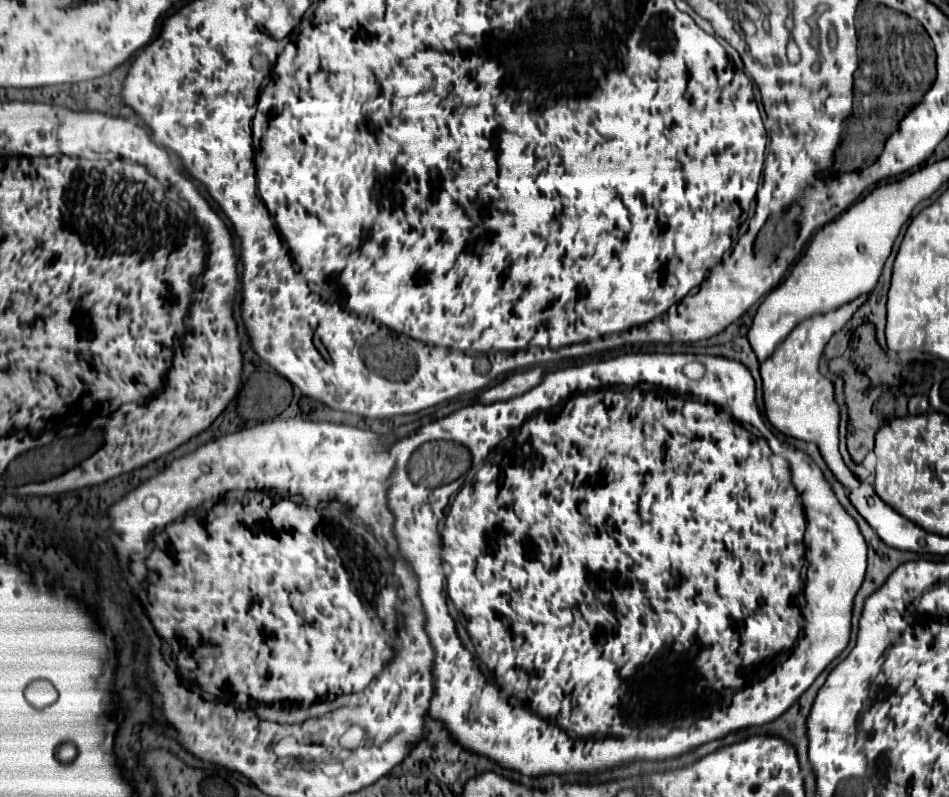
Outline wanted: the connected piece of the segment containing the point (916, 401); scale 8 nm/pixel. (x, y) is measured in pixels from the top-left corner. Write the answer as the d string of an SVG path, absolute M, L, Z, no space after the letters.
M914 395L914 397L910 397L910 401L908 401L908 413L918 415L918 413L926 413L928 409L930 409L930 405L928 405L928 397L926 395Z

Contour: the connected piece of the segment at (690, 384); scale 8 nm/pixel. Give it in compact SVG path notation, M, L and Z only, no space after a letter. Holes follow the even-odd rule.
M624 353L624 355L618 355L618 357L612 357L612 359L604 359L604 361L598 361L598 363L594 363L594 361L590 361L590 363L584 363L584 365L576 365L576 367L566 367L566 369L560 369L560 371L552 371L552 373L548 373L548 375L546 375L546 377L544 377L544 379L542 379L542 383L540 383L540 385L536 385L536 387L534 387L534 389L530 389L530 391L526 391L526 393L522 393L522 395L518 395L518 397L512 397L512 399L508 399L508 401L496 401L496 403L490 403L490 405L482 405L482 403L472 403L472 405L468 405L468 407L462 407L462 409L458 409L458 411L454 411L454 413L450 413L450 415L446 415L446 417L442 417L442 419L436 419L436 421L428 421L428 423L424 423L424 425L422 425L422 427L418 427L418 429L416 429L416 431L414 431L414 433L410 433L410 435L408 435L408 437L402 437L402 439L398 439L398 441L396 441L396 443L394 443L394 445L392 445L392 447L390 447L390 455L392 455L392 459L394 459L394 471L392 471L392 477L390 477L390 481L388 481L388 491L386 491L386 499L388 499L388 509L390 509L390 511L392 511L392 515L394 515L394 535L396 535L396 539L398 539L398 549L400 549L400 555L402 555L402 559L404 559L404 561L406 561L406 563L408 563L408 565L410 565L410 569L412 569L412 571L414 571L414 575L416 575L416 579L418 579L418 597L420 597L420 601L422 601L422 609L424 609L424 615L426 615L426 633L428 633L428 637L430 637L430 643L432 643L432 649L434 649L434 663L432 663L432 685L434 685L434 695L432 695L432 699L430 699L430 707L428 707L428 715L430 715L430 717L432 717L432 719L436 719L436 721L440 721L440 723L444 723L444 727L448 727L448 731L452 731L452 739L456 739L456 743L460 743L460 745L462 745L462 747L464 747L464 749L466 749L466 751L476 751L476 755L484 755L484 757L488 757L488 759L492 759L492 761L494 761L494 763L498 763L498 765L500 765L500 767L504 767L504 769L510 769L510 771L518 771L518 773L520 773L520 775L524 775L524 777L530 777L530 779L534 779L534 777L550 777L550 775L566 775L566 773L578 773L578 775L598 775L598 773L604 773L604 771L610 771L610 769L618 769L618 767L626 767L626 765L630 765L630 763L636 763L636 761L666 761L666 759L676 759L676 757L680 757L680 755L684 755L684 753L688 753L688 751L694 751L694 749L696 749L696 747L700 747L700 745L704 745L704 743L710 743L710 741L716 741L716 739L722 739L722 737L726 737L726 735L730 735L730 733L734 733L734 731L740 731L740 729L746 729L746 727L754 727L754 725L766 725L766 723L772 723L772 721L774 721L774 719L778 719L778 717L780 717L780 715L782 715L782 713L784 713L784 711L788 711L788 707L792 707L792 705L794 705L794 703L796 703L796 701L798 701L798 697L800 697L800 695L802 695L802 693L804 693L804 691L806 691L806 689L808 689L808 687L810 687L810 685L812 685L812 683L814 683L814 679L816 679L816 677L818 677L818 675L820 675L820 673L822 673L822 671L824 671L824 669L826 669L826 665L828 665L828 663L830 663L830 661L832 661L832 659L834 659L834 657L838 657L838 655L840 655L840 653L842 653L842 651L844 651L844 647L846 647L846 645L848 645L848 641L850 641L850 617L852 617L852 601L854 601L854 595L856 595L856 593L858 593L858 589L860 589L860 585L862 585L862 581L864 581L864 571L866 571L866 541L864 541L864 537L862 537L862 535L860 535L860 529L858 529L858 525L856 525L856 521L854 521L854 519L852 519L852 517L850 517L850 515L848 515L848 513L846 513L846 509L844 509L844 507L842 507L842 505L840 505L840 503L838 503L838 499L836 499L836 495L834 495L834 493L832 493L832 489L830 489L830 485L828 485L828 483L826 483L826 481L824 481L824 477L822 477L822 473L820 473L820 469L818 469L818 467L816 467L816 465L814 465L814 463L812 463L812 459L810 459L810 457L808 457L808 455L804 455L804 453L802 453L802 451L792 451L792 453L786 453L786 451L784 451L784 449L782 449L782 445L780 445L780 441L778 441L778 437L776 437L776 435L774 435L774 433L772 433L772 431L770 431L770 429L768 429L768 427L766 427L766 425L764 425L764 419L762 419L762 415L760 415L760 411L758 411L758 407L756 407L756 399L754 399L754 397L756 397L756 387L754 387L754 379L752 379L752 375L750 375L750 371L748 371L748 367L744 367L744 365L742 365L742 363L738 363L738 361L734 361L734 359L726 359L726 357L714 357L714 355L682 355L682 353ZM688 361L700 361L700 363L702 363L702 365L704 365L704 367L706 367L706 373L704 373L704 377L702 377L702 379L698 379L698 381L692 381L692 379L688 379L688 377L686 377L686 375L684 375L684 371L682 371L682 369L684 369L684 365L686 365L686 363L688 363ZM640 383L658 383L658 385L662 385L662 387L666 387L666 389L672 389L672 391L676 391L676 393L688 393L688 391L690 391L690 395L692 395L692 397L694 397L694 399L698 399L698 401L702 401L702 403L698 403L698 401L686 401L686 399L682 399L682 397L680 397L680 395L674 395L674 393L672 393L672 391L664 391L664 389L662 389L662 387L656 387L656 385L650 385L650 387L634 387L634 385L640 385ZM740 423L742 423L742 425L752 425L752 427L756 427L756 429L758 429L758 431L760 431L760 433L762 433L762 435L764 435L764 437L756 437L756 435L754 435L754 433L750 433L750 431L746 431L746 429L744 429L744 427L742 427L742 425L740 425ZM512 427L520 427L520 429L518 429L518 433L516 433L516 431L514 431L514 433L512 433L512 435L510 435L510 437L508 437L508 439L506 439L506 435L508 435L508 433L510 433L510 429L512 429ZM436 439L446 439L446 441L456 441L456 443L460 443L460 445L464 445L464 447L466 447L466 449L468 449L468 451L470 451L470 455L472 455L472 463L478 463L478 461L484 461L484 459L486 459L486 455L488 455L488 451L490 451L490 449L492 449L492 447L494 447L494 445L498 445L498 443L500 443L500 441L502 441L502 439L504 439L504 441L502 441L502 443L500 443L500 445L498 445L498 447L496 447L496 449L492 449L492 455L488 455L488 459L486 459L486 461L484 461L484 465L482 465L482 467L480 467L480 469L478 469L478 471L476 471L476 475L474 475L474 479L472 479L472 481L470 481L470 483L466 483L466 485L464 485L464 477L460 477L460 479L456 479L456 481L452 481L452 483L448 483L448 485L442 485L442 487L436 487L436 489L422 489L422 485L414 485L414 483L412 483L412 481L410 481L410 477L408 477L408 473L406 473L406 465L408 465L408 459L410 459L410 453L412 453L412 451L414 451L414 449L416 449L416 447L418 447L418 445L422 445L422 443L426 443L426 441L436 441ZM766 439L768 439L768 443L770 443L770 447L772 447L772 451L774 451L774 453L778 453L778 455L780 455L780 453L782 453L782 457L786 457L786 459L788 459L788 461L790 461L790 467L792 467L792 471L790 471L790 467L788 467L788 461L786 461L786 459L782 459L782 457L778 457L778 455L774 455L774 453L772 453L772 451L770 451L770 447L768 447L768 443L766 443ZM452 495L456 495L456 497L454 497L454 499L452 499L452 503L450 503L450 505L448 505L448 511L446 511L446 517L444 517L444 529L442 529L442 563L440 563L440 533L438 533L438 519L440 519L440 517L442 517L442 509L444 509L444 507L446 507L446 503L448 503L448 499L450 499L450 497L452 497ZM804 553L805 553L805 559L806 559L806 560L807 560L807 562L808 562L808 570L807 570L807 573L806 573L806 581L805 581L805 586L804 586L804 592L805 592L805 598L806 598L806 609L804 609L804 635L802 635L802 637L800 637L800 641L798 641L798 647L794 647L794 643L796 643L796 639L798 639L798 635L800 635L800 629L802 629L802 611L800 611L800 605L798 605L798 593L800 593L800 571L802 571L802 565L804 565ZM446 593L448 593L448 599L450 599L450 601L452 601L452 603L454 603L454 607L456 607L456 611L458 611L458 617L460 617L460 621L462 621L462 623L464 623L464 627L466 627L466 631L468 631L468 635L470 635L470 639L472 639L472 645L474 645L474 649L476 649L476 659L478 659L478 663L480 663L480 667L482 667L482 671L486 671L486 673L488 673L488 675L490 675L490 677L492 677L492 679L494 679L494 681L496 681L496 683L498 683L498 685L500 685L500 687L498 687L498 685L496 685L496 683L490 683L490 681L488 681L488 679L486 679L486 677L482 677L482 673L480 673L480 671L478 671L478 664L477 664L477 662L476 662L476 660L475 660L475 657L474 657L474 656L473 656L473 655L472 655L472 654L471 654L471 653L468 653L468 651L466 651L466 647L464 647L464 645L462 645L462 641L460 641L460 639L458 639L458 633L456 633L456 623L454 623L454 619L452 619L452 615L450 615L450 613L448 613L448 607L446 607ZM760 673L770 673L770 677L766 677L766 679L762 679L762 681L758 681L758 682L756 682L756 683L753 683L753 684L750 684L750 685L748 685L748 683L750 683L750 677L754 677L754 675L756 675L756 677L760 677ZM536 677L542 677L542 679L544 679L544 681L542 681L542 683L540 683L540 681L534 681L534 679L536 679ZM586 681L588 681L588 683L592 683L592 685L598 685L598 689L590 689L590 687L586 687ZM504 691L506 691L506 693L508 693L508 695L510 695L510 697L512 697L512 699L516 699L516 701L520 701L520 705L524 705L524 707L512 707L512 705L510 705L510 703L508 703L508 695L506 695L506 693L504 693Z

